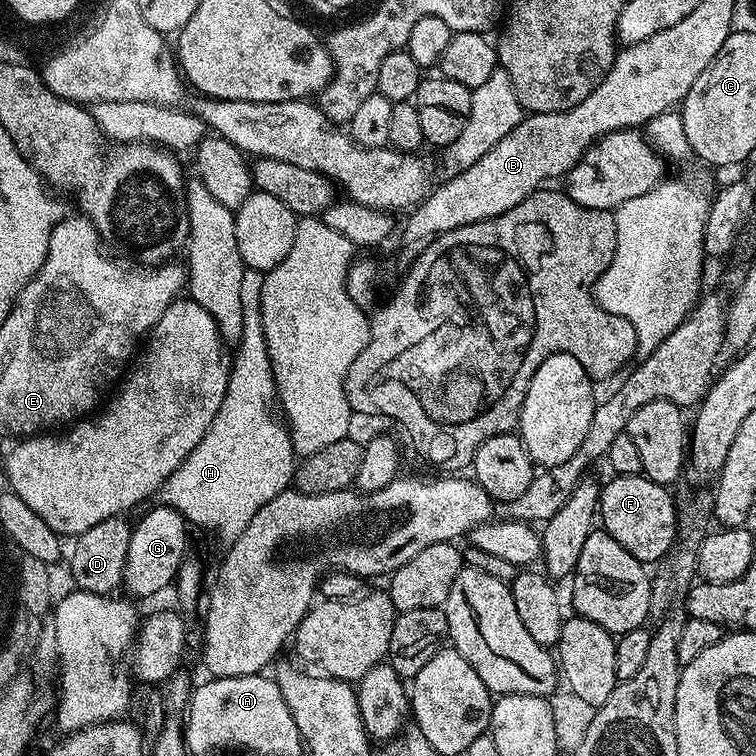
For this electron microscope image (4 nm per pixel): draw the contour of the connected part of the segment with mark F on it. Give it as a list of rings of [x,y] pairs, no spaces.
[[[641,474],[639,476],[617,476],[611,477],[609,484],[605,483],[600,490],[600,506],[598,509],[599,523],[604,523],[607,539],[614,541],[618,546],[630,550],[634,558],[641,562],[648,560],[660,560],[668,551],[673,551],[672,543],[678,540],[678,507],[672,501],[672,496],[667,487]]]

